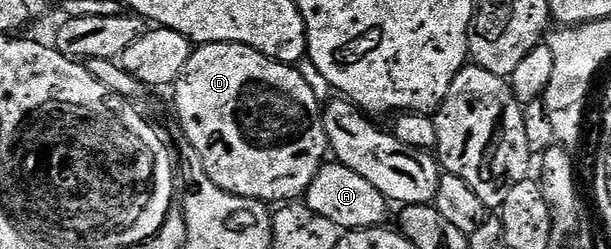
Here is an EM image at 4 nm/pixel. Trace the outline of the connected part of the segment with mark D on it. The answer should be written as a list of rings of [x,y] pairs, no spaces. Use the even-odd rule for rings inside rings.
[[[202,44],[192,51],[186,66],[182,66],[182,74],[178,74],[175,85],[171,89],[171,92],[173,91],[172,104],[176,107],[176,120],[180,123],[180,128],[184,131],[189,146],[193,148],[191,151],[194,153],[195,159],[199,160],[205,174],[210,178],[210,182],[214,182],[214,186],[218,186],[235,196],[262,200],[269,206],[280,206],[285,202],[299,201],[307,192],[310,182],[314,182],[318,170],[323,168],[329,159],[330,149],[324,129],[322,100],[316,97],[311,82],[299,72],[300,70],[299,67],[291,64],[283,64],[277,60],[266,58],[266,54],[241,44]]]

